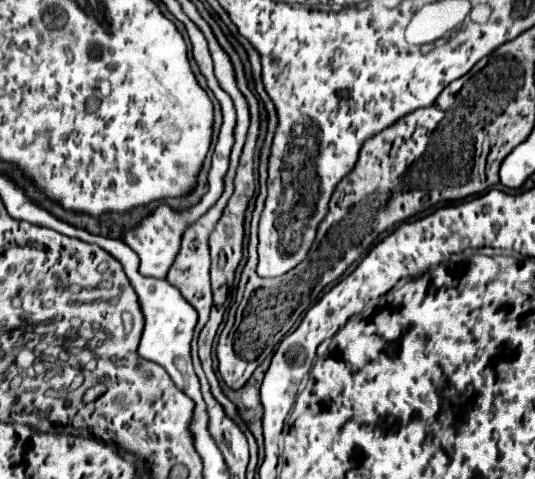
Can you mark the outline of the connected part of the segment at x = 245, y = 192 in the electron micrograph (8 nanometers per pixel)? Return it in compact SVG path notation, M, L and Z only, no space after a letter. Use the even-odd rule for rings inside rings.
M219 26L213 28L219 44L225 48L225 52L229 52L229 58L235 66L235 76L237 76L237 84L239 84L239 90L245 94L247 102L249 102L249 110L251 110L251 126L249 126L249 134L247 134L247 142L245 142L245 148L243 148L243 154L241 154L241 162L239 162L239 168L237 168L237 176L235 176L235 192L231 196L231 200L227 202L225 206L225 212L221 216L221 220L217 222L211 238L209 238L209 248L211 248L211 288L213 288L213 312L211 312L211 318L207 322L207 326L203 328L201 332L201 338L199 338L199 358L201 358L201 364L203 364L203 370L207 374L207 380L211 384L211 392L213 396L223 402L225 400L225 392L213 372L213 360L211 360L211 346L213 346L213 338L215 338L215 332L223 320L223 312L227 308L227 298L229 298L229 290L233 286L233 280L235 280L235 270L243 258L243 238L245 238L245 232L243 232L243 222L245 222L245 210L249 206L249 200L253 198L255 194L255 174L253 174L253 166L255 166L255 144L257 144L257 138L259 138L259 102L255 98L255 94L249 90L249 84L247 84L247 78L245 78L245 70L243 70L243 64L239 60L239 54L235 52L235 48L231 46L231 42L227 40L227 36L221 32Z

